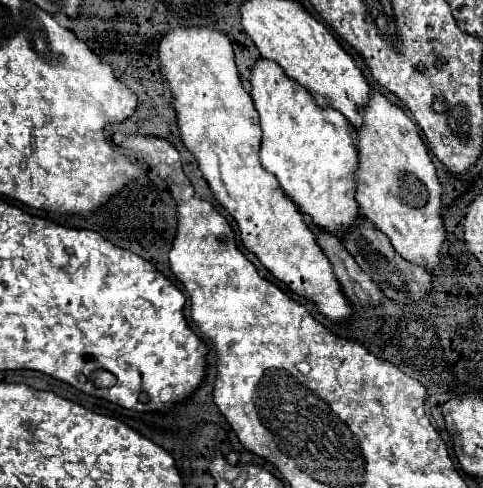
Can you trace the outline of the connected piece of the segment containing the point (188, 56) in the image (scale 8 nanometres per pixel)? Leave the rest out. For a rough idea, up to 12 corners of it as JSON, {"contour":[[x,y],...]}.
{"contour":[[171,28],[161,72],[185,146],[243,246],[329,320],[331,262],[259,162],[233,48]]}

